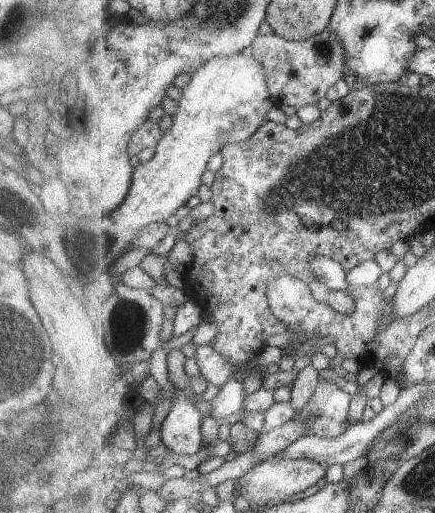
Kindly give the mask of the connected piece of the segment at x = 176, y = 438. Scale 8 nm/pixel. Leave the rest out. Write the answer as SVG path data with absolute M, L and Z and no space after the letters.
M177 390L182 392L178 398L174 398L170 413L166 416L160 427L162 433L162 442L169 451L173 451L176 454L197 454L205 447L203 444L203 434L201 434L201 426L203 426L203 414L199 412L198 405L191 402L185 397L183 390Z

